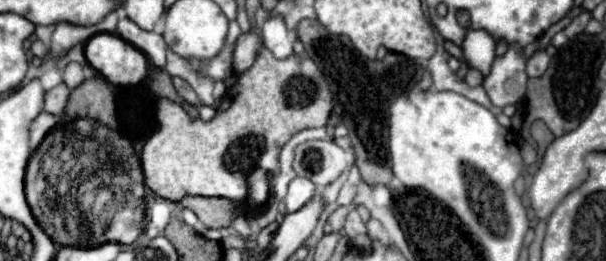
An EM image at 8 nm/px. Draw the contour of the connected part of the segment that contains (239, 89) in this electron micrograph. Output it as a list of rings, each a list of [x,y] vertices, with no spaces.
[[[263,49],[253,67],[239,75],[237,83],[225,93],[217,115],[209,123],[191,121],[175,101],[155,101],[159,127],[147,137],[141,151],[145,185],[169,201],[181,201],[185,195],[225,197],[235,205],[231,227],[249,237],[249,215],[245,213],[247,177],[255,169],[265,169],[269,175],[279,173],[277,157],[289,137],[305,127],[325,127],[331,109],[329,85],[311,59],[299,59],[297,55],[275,59],[269,49]]]

